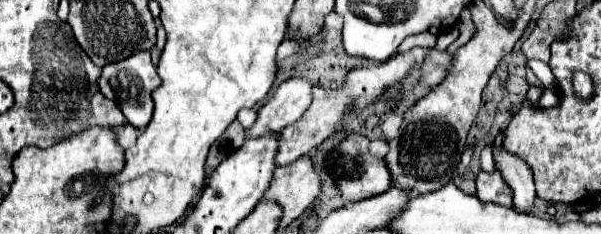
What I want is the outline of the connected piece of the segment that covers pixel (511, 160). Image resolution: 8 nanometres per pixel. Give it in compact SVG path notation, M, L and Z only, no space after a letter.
M493 148L495 166L501 172L505 184L513 190L513 206L529 212L535 204L535 184L531 176L531 166L525 164L521 158L509 154L509 150Z

